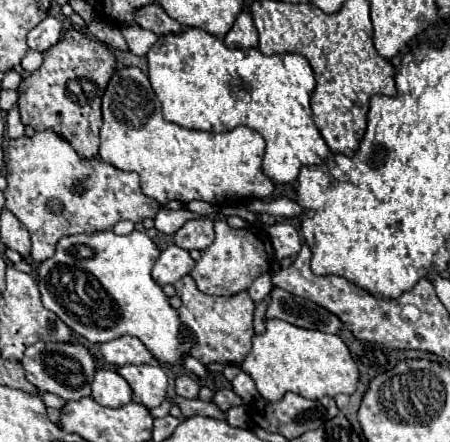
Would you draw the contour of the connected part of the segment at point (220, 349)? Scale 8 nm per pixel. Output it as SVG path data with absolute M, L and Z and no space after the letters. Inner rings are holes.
M185 275L175 283L175 289L181 297L181 323L183 329L189 331L195 337L195 345L191 349L191 355L197 357L201 363L235 363L241 365L245 355L251 349L253 339L253 311L255 303L247 295L247 291L235 293L231 297L213 297L197 289L191 275Z

